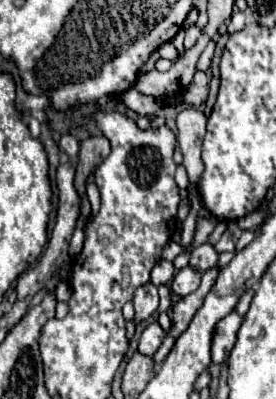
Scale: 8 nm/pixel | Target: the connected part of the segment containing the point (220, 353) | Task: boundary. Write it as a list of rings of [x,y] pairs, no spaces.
[[[236,311],[228,313],[224,319],[216,323],[216,329],[212,335],[212,361],[214,363],[224,363],[228,359],[240,325],[242,325],[242,317]]]

